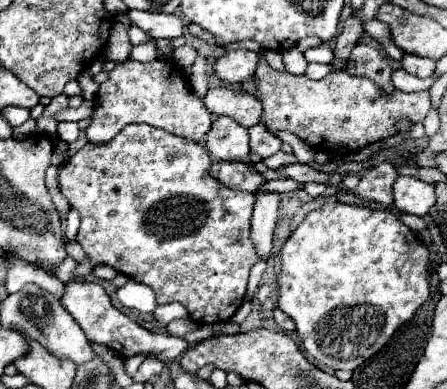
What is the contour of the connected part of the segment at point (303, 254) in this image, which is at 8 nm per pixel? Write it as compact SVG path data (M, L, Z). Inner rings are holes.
M328 202L310 212L282 246L280 310L294 322L304 350L332 370L356 370L380 352L394 332L414 318L430 294L430 252L416 234L390 210L370 210L358 204Z

